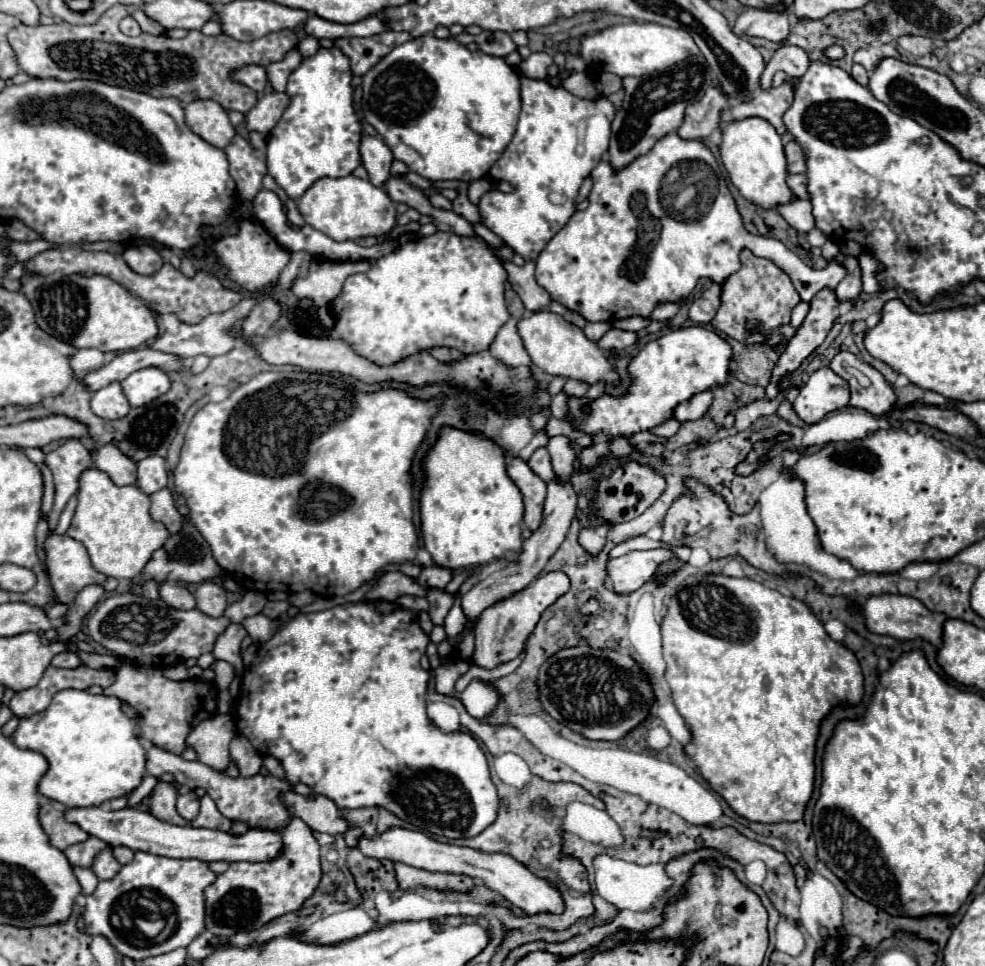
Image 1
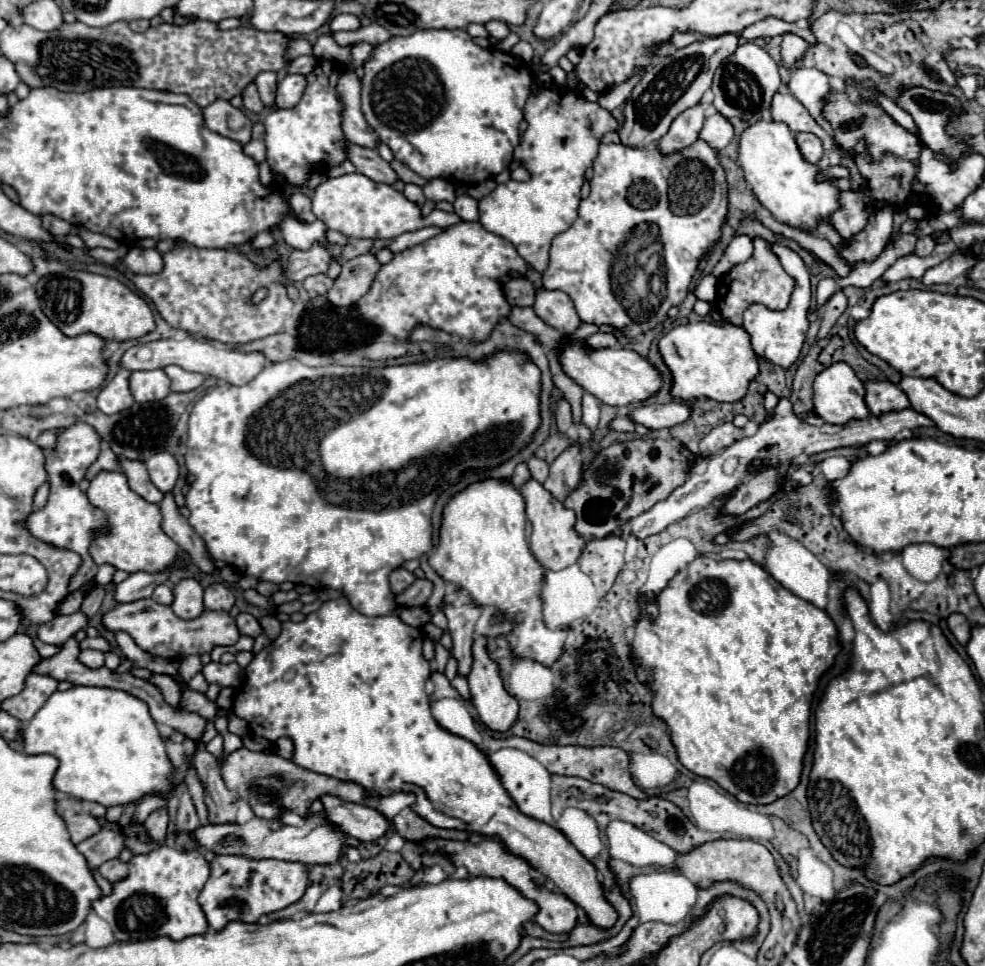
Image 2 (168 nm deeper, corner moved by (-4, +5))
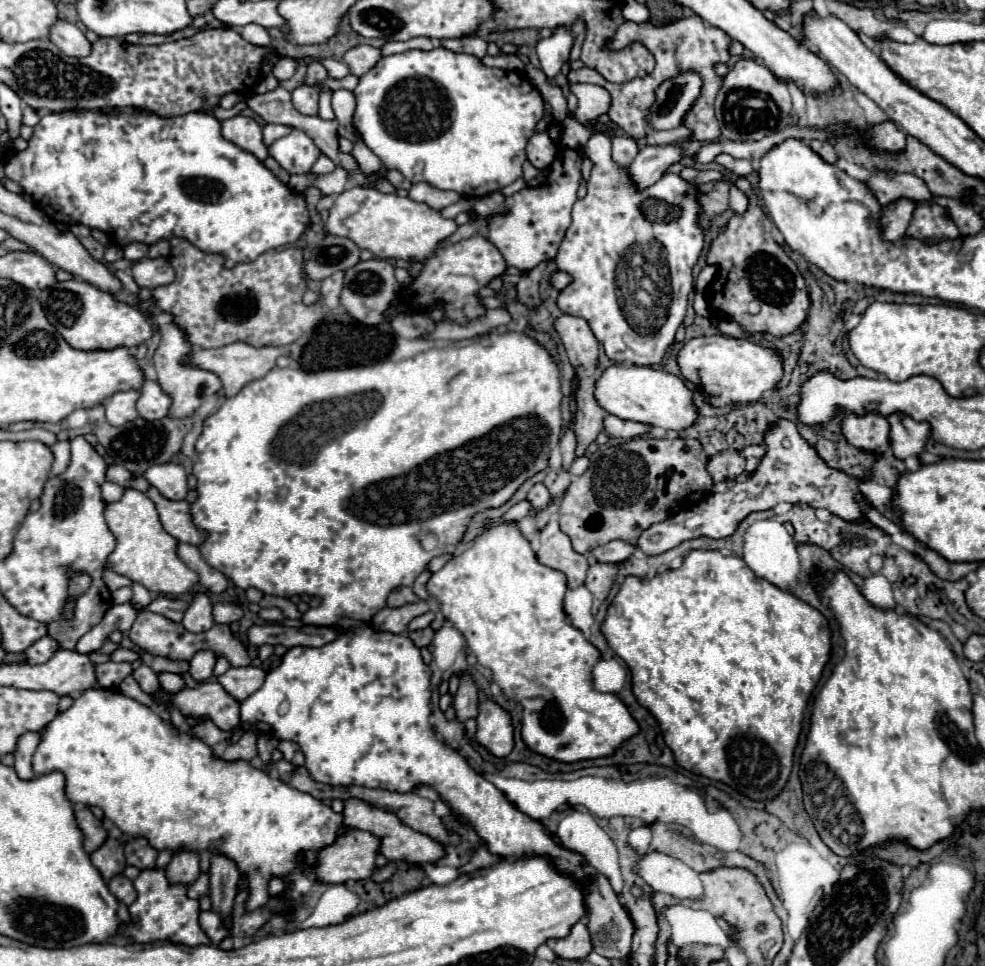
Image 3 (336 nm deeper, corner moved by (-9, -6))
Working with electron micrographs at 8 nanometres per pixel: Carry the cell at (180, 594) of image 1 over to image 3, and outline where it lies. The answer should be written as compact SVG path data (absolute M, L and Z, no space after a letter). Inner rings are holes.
M204 592L194 594L184 618L182 618L182 626L188 632L206 632L208 628L214 626L214 618L212 618L212 602L208 600L208 596Z

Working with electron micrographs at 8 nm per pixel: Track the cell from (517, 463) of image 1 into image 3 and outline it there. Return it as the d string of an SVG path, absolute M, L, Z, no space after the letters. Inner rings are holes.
M558 520L546 524L546 528L540 532L540 546L536 550L536 558L540 564L564 572L568 578L568 588L578 588L580 584L584 584L588 560L584 554L578 554L572 548L568 536L560 532Z

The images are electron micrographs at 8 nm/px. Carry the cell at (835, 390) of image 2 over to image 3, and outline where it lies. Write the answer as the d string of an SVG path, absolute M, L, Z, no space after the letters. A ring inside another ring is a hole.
M878 412L866 414L846 414L842 418L844 438L860 450L876 450L882 444L888 444L888 420Z

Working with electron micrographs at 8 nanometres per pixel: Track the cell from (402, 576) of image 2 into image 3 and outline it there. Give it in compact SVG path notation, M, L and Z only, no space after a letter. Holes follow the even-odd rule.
M402 586L402 588L396 588L388 596L388 606L404 606L404 604L410 604L410 602L416 602L416 600L418 600L418 596L412 592L412 588Z

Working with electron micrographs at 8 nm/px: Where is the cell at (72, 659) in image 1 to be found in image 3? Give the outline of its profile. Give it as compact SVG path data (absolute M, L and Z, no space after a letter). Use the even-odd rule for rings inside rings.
M128 662L96 664L96 678L102 688L116 688L128 674L132 674L132 666Z

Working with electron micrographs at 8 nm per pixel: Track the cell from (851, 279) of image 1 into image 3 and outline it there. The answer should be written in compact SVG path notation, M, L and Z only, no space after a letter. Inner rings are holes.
M896 200L894 204L888 206L888 210L884 212L882 220L880 220L880 228L882 228L882 238L888 240L888 242L896 242L904 236L906 232L906 226L910 222L910 216L912 216L912 210L916 208L916 204L912 200Z

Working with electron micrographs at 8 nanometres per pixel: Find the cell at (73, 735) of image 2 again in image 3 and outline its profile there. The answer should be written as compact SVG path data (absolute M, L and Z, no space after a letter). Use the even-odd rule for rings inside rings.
M86 690L74 700L74 704L68 710L58 712L56 718L40 734L40 744L34 752L32 768L34 768L34 774L46 774L46 772L52 772L52 770L62 772L66 776L66 798L72 804L80 802L80 804L86 804L86 806L102 808L106 818L110 818L122 832L126 832L130 836L148 838L148 842L156 850L164 850L164 848L170 848L170 850L212 850L214 848L214 850L220 850L222 854L226 854L228 858L236 860L240 872L244 872L250 880L250 898L248 898L248 904L246 904L248 910L256 910L256 908L260 908L262 904L268 902L268 880L272 876L286 878L292 870L302 868L296 862L296 854L300 850L304 850L306 862L312 864L316 860L318 848L322 848L326 844L332 844L332 840L336 838L336 830L342 826L342 814L332 812L332 808L328 808L326 804L322 804L314 796L286 786L282 780L268 776L260 768L254 768L250 762L242 762L242 760L240 762L224 762L224 760L220 760L218 756L212 754L212 750L202 740L196 740L194 736L188 738L186 732L176 732L170 724L162 722L162 718L156 716L148 706L140 704L138 700L132 700L132 698L124 696L118 690L114 690L114 692L112 690Z

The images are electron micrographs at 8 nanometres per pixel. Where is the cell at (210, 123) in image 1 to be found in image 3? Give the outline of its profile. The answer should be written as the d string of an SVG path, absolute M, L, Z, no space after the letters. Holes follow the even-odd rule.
M234 116L222 120L222 136L264 162L268 158L268 148L260 140L260 130L262 128L258 126L258 122L248 116Z

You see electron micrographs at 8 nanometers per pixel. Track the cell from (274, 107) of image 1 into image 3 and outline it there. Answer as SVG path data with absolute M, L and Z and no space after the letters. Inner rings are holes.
M306 84L298 86L292 92L292 104L300 114L308 114L308 116L318 114L318 88Z

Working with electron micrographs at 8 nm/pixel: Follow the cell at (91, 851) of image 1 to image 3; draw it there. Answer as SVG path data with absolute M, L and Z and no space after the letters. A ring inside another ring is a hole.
M108 838L96 852L90 854L90 860L100 870L104 880L110 880L112 876L122 874L122 870L126 868L124 848L116 838Z

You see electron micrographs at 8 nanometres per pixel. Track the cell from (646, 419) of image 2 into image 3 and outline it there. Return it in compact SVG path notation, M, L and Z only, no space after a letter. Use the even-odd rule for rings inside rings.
M606 416L604 430L612 438L636 438L636 436L648 434L650 432L650 426L648 424L642 424L642 422L622 420L622 418L616 418L616 416Z

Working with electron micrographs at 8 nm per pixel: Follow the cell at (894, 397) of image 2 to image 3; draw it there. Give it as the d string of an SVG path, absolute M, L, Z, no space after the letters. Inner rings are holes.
M894 412L888 416L890 422L890 448L892 454L900 460L908 456L918 456L918 452L924 448L928 434L930 434L930 424L928 422L916 422L914 418Z

